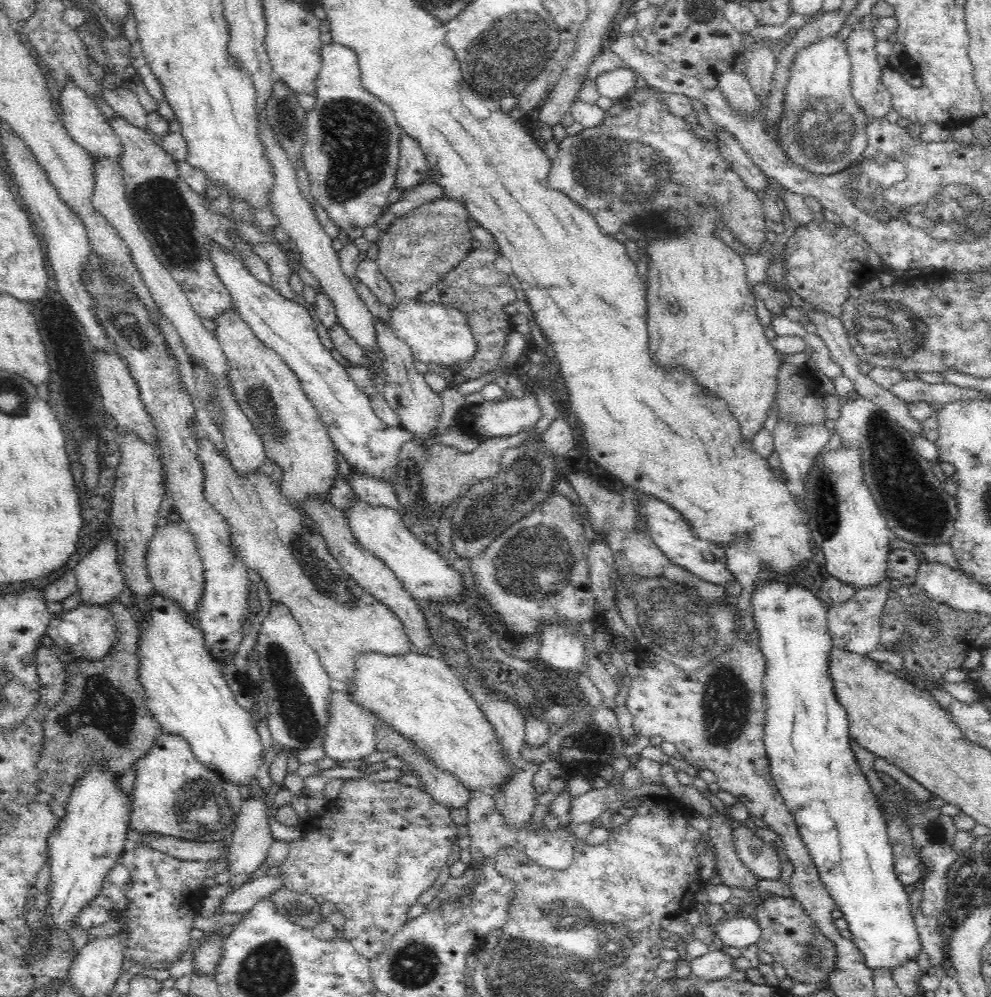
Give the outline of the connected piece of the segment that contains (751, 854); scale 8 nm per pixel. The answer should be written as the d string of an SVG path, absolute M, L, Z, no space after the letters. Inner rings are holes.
M739 826L733 832L734 849L736 849L736 856L742 863L744 863L753 872L753 874L760 880L779 880L780 875L780 859L778 859L777 847L770 842L762 841L756 835L754 830Z

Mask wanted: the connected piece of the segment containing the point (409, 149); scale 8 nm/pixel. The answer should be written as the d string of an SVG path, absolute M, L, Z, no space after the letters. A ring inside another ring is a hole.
M400 130L400 142L398 142L398 172L396 184L403 191L420 184L430 177L430 167L427 164L425 154L421 152L419 142Z

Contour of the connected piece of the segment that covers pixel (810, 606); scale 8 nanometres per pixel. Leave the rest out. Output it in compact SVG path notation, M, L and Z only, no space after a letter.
M761 571L754 582L750 602L752 606L752 616L755 621L755 630L758 632L758 647L764 655L764 698L766 702L766 717L764 724L763 744L766 747L766 753L769 759L770 773L775 781L776 787L785 800L785 806L788 806L788 811L796 820L797 829L804 841L804 844L809 850L813 863L819 872L820 879L826 887L826 891L830 894L838 910L842 911L843 917L848 923L849 930L852 933L853 944L857 946L857 950L863 954L863 962L868 969L875 970L876 968L888 968L894 970L898 964L902 964L908 958L917 958L918 950L921 948L921 942L918 940L918 930L914 918L910 915L910 903L908 894L906 894L902 883L896 878L894 873L894 861L892 861L892 849L888 843L887 827L882 817L879 802L875 794L871 790L870 784L867 782L866 776L859 768L859 764L854 757L850 746L849 738L849 722L847 719L846 709L837 701L835 690L833 690L833 681L829 676L829 654L833 649L831 634L827 623L828 607L824 606L818 594L813 593L810 589L800 584L785 584L773 578L767 578L767 574Z

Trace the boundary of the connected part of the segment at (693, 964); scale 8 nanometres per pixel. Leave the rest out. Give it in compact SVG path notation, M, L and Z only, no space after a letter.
M714 948L706 954L693 958L689 963L691 976L704 981L719 981L728 978L732 972L732 960L724 951Z

